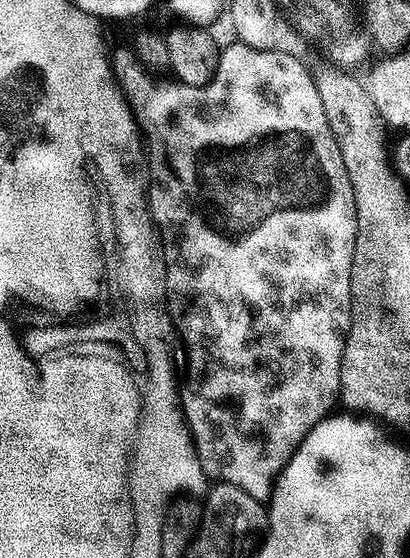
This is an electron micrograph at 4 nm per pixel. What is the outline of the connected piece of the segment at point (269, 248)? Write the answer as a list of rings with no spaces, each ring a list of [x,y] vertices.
[[[239,42],[224,44],[220,53],[218,70],[210,82],[202,86],[186,86],[175,78],[159,80],[159,75],[153,74],[148,65],[136,56],[132,50],[126,52],[111,53],[112,77],[116,80],[124,101],[128,103],[128,109],[132,111],[132,117],[136,119],[136,126],[142,133],[143,143],[146,145],[146,167],[148,170],[148,213],[152,215],[152,223],[156,225],[156,231],[160,234],[160,244],[164,248],[164,269],[166,270],[166,294],[168,299],[166,307],[168,317],[172,319],[172,327],[175,335],[180,336],[184,343],[184,360],[188,365],[182,368],[182,383],[180,390],[180,408],[184,412],[184,422],[188,425],[188,432],[192,435],[192,445],[196,448],[196,456],[200,459],[200,465],[205,476],[212,482],[223,482],[230,486],[238,486],[238,490],[246,490],[250,498],[264,502],[272,495],[272,487],[276,485],[276,478],[280,471],[290,462],[290,458],[298,450],[298,446],[322,422],[324,417],[333,411],[338,404],[340,395],[340,371],[344,358],[344,343],[348,338],[348,331],[352,325],[352,267],[354,266],[354,254],[356,250],[356,207],[354,206],[354,186],[350,182],[350,174],[346,174],[346,162],[342,160],[342,150],[330,130],[330,122],[326,122],[326,110],[322,110],[322,98],[318,98],[318,86],[315,75],[308,72],[307,63],[304,60],[294,58],[290,54],[278,54],[274,50],[254,50],[254,46],[246,46]]]

